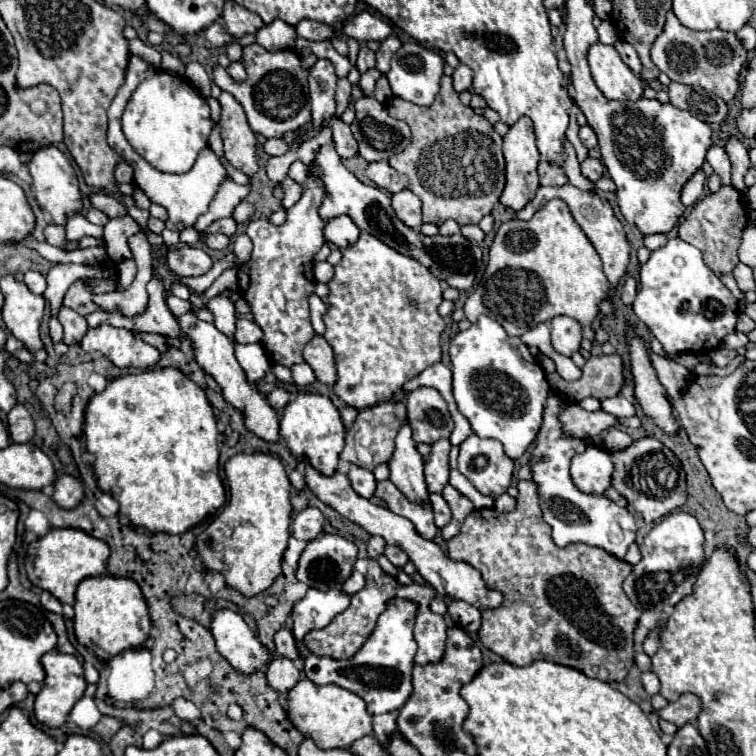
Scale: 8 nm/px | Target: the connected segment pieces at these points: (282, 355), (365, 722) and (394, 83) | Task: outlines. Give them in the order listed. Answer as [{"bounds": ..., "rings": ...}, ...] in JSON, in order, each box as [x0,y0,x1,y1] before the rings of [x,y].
[{"bounds":[239,166,325,366],"rings":[[[311,166],[307,172],[305,182],[301,184],[301,198],[299,202],[287,210],[287,220],[281,226],[273,226],[267,218],[251,220],[247,234],[253,242],[253,254],[247,264],[239,268],[239,290],[241,296],[249,302],[253,320],[263,330],[263,346],[269,356],[273,356],[273,362],[279,362],[283,366],[291,366],[295,362],[303,362],[301,352],[305,344],[313,338],[313,326],[309,320],[309,304],[307,304],[307,292],[313,290],[313,254],[325,244],[325,220],[319,218],[319,202],[323,202],[323,186],[319,186],[319,178],[311,178]]]},{"bounds":[287,680,373,750],"rings":[[[299,680],[295,688],[289,690],[289,706],[287,716],[289,720],[307,736],[321,750],[329,748],[349,748],[355,740],[371,734],[371,720],[373,716],[367,714],[367,704],[357,694],[343,690],[341,686],[315,686],[311,680]]]},{"bounds":[387,42,445,106],"rings":[[[405,42],[395,52],[395,56],[391,60],[391,70],[387,74],[393,94],[403,98],[403,100],[409,100],[413,104],[419,104],[419,106],[431,104],[435,94],[439,92],[439,80],[443,76],[443,64],[445,64],[445,60],[437,52],[425,48],[417,42]]]}]

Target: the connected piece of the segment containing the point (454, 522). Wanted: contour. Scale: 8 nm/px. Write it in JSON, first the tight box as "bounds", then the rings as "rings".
{"bounds":[441,484,475,540],"rings":[[[447,484],[447,486],[443,488],[441,496],[447,500],[447,504],[449,504],[451,510],[453,510],[453,518],[451,518],[451,522],[447,524],[447,530],[441,530],[441,536],[443,536],[445,540],[449,540],[449,538],[453,538],[453,536],[459,532],[463,520],[469,516],[469,512],[475,510],[475,506],[473,506],[473,502],[471,502],[467,496],[463,496],[463,494],[461,494],[457,488],[453,488],[451,484]]]}

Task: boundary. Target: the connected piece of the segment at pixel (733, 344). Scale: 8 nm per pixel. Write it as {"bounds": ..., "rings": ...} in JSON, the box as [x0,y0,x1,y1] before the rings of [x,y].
{"bounds":[723,332,749,348],"rings":[[[731,332],[731,334],[727,334],[727,338],[723,340],[723,348],[743,348],[743,346],[747,346],[749,344],[749,338],[747,338],[747,334],[743,334],[743,332]]]}

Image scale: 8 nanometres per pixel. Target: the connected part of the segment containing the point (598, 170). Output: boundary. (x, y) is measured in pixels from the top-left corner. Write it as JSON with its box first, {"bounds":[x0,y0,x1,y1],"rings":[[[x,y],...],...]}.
{"bounds":[581,158,605,182],"rings":[[[587,158],[587,160],[581,164],[581,172],[583,172],[589,180],[593,180],[593,182],[597,182],[597,180],[603,176],[603,170],[605,170],[605,166],[603,166],[603,162],[601,162],[599,158]]]}

